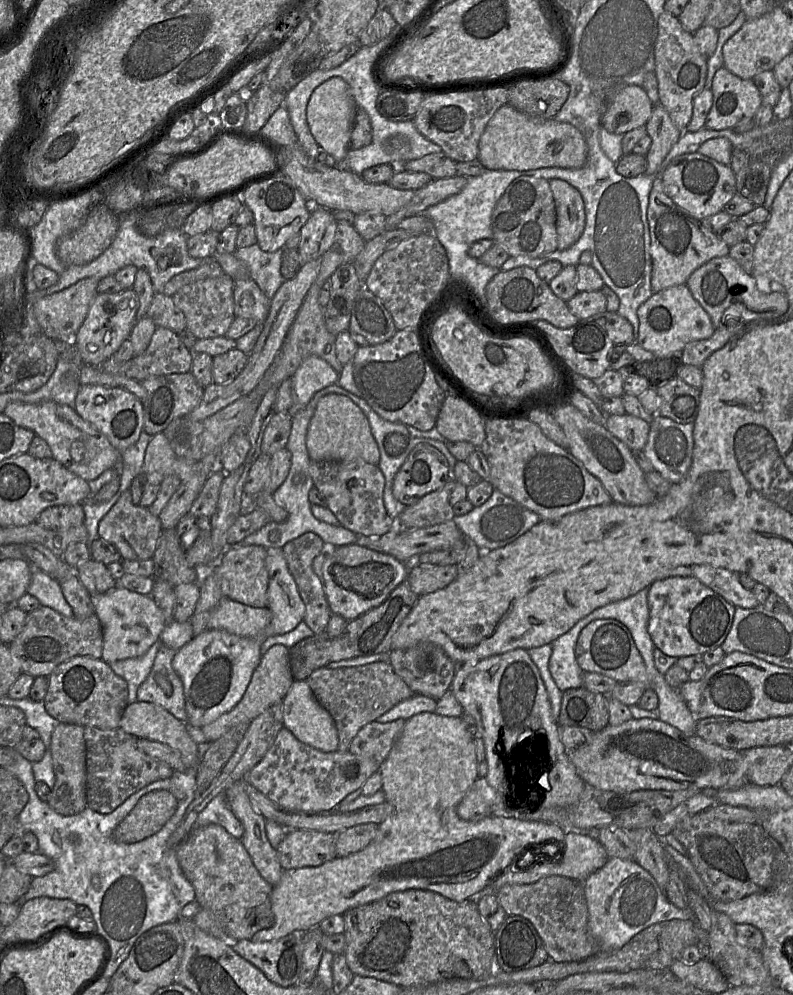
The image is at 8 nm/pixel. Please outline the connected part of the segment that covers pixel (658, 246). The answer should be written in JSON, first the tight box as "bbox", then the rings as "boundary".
{"bbox":[647,177,730,293],"boundary":[[[660,177],[653,181],[649,195],[647,221],[650,231],[652,259],[651,288],[653,293],[686,284],[690,275],[713,258],[728,256],[730,247],[706,229],[700,220],[677,206],[665,193]]]}

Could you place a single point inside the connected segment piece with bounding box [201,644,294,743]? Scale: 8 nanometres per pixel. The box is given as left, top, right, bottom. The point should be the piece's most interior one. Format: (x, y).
(271, 680)

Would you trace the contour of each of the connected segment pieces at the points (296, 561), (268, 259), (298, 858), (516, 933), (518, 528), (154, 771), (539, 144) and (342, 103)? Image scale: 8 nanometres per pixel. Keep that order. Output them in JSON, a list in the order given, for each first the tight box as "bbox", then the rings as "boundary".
[{"bbox":[282,532,332,634],"boundary":[[[306,532],[282,547],[288,569],[295,580],[299,595],[305,605],[303,621],[315,634],[325,631],[332,614],[326,599],[323,582],[312,567],[313,559],[321,552],[323,544],[323,540],[317,534]]]},{"bbox":[233,243,285,299],"boundary":[[[256,243],[237,248],[233,254],[247,266],[250,278],[268,298],[272,299],[285,281],[281,274],[283,252],[283,248],[275,252],[265,252]]]},{"bbox":[276,830,336,870],"boundary":[[[288,830],[276,848],[283,870],[316,867],[336,857],[336,834],[314,830]]]},{"bbox":[494,916,549,973],"boundary":[[[507,916],[494,932],[495,969],[506,973],[533,968],[549,957],[529,920]]]},{"bbox":[451,489,542,552],"boundary":[[[494,489],[492,495],[484,504],[474,507],[465,515],[454,516],[451,521],[484,552],[504,547],[542,520],[533,511]]]},{"bbox":[84,726,174,813],"boundary":[[[84,726],[84,739],[87,806],[98,813],[113,812],[132,794],[153,782],[171,778],[174,773],[168,764],[142,752],[137,746],[138,738],[120,728]]]},{"bbox":[477,103,588,170],"boundary":[[[509,103],[488,122],[479,141],[477,160],[488,170],[535,170],[539,168],[582,168],[588,147],[582,133],[569,123],[555,119],[535,120]]]},{"bbox":[307,77,358,163],"boundary":[[[333,77],[320,84],[311,94],[307,105],[307,122],[316,142],[329,153],[337,163],[343,161],[350,150],[351,133],[358,106],[347,82]]]}]

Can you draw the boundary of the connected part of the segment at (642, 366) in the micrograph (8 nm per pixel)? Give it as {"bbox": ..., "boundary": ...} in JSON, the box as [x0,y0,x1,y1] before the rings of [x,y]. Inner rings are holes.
{"bbox":[618,354,682,389],"boundary":[[[680,354],[678,356],[670,357],[654,357],[647,361],[635,361],[623,366],[618,372],[623,376],[623,381],[627,376],[639,375],[646,378],[649,382],[649,388],[657,389],[670,379],[677,376],[677,371],[680,365],[682,365]]]}

